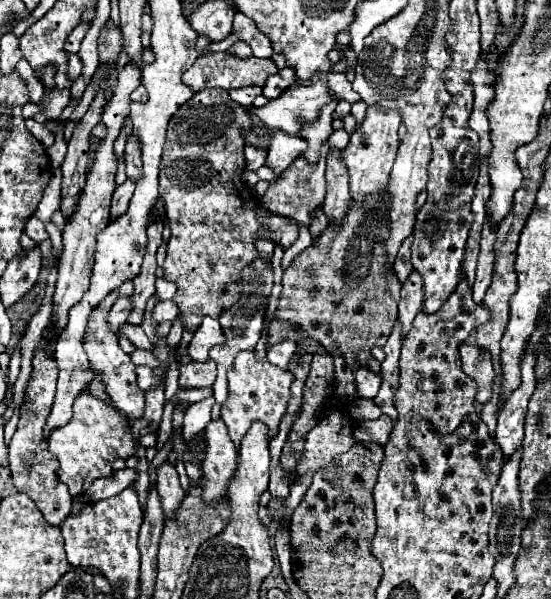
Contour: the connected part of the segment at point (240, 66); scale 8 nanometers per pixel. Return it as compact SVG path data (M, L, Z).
M197 36L197 60L195 64L183 74L183 82L191 86L195 92L203 88L223 88L223 90L233 90L233 88L245 88L245 86L265 86L267 78L271 74L277 74L279 68L271 58L239 58L231 52L209 52L211 40L205 36Z

